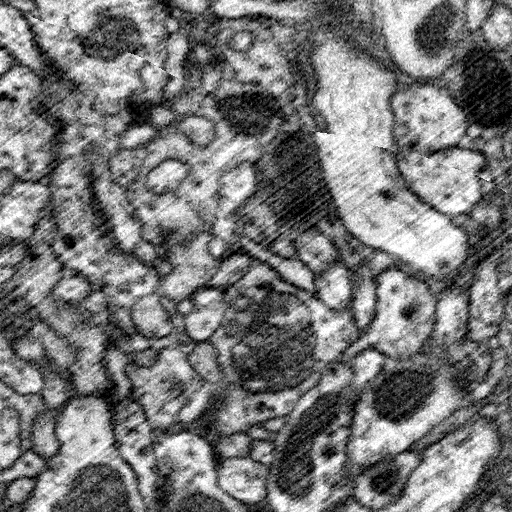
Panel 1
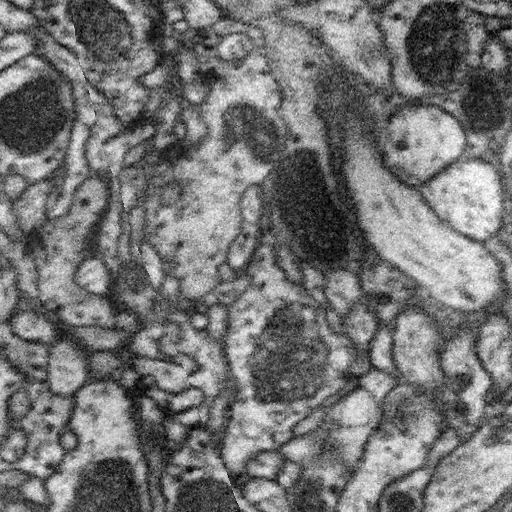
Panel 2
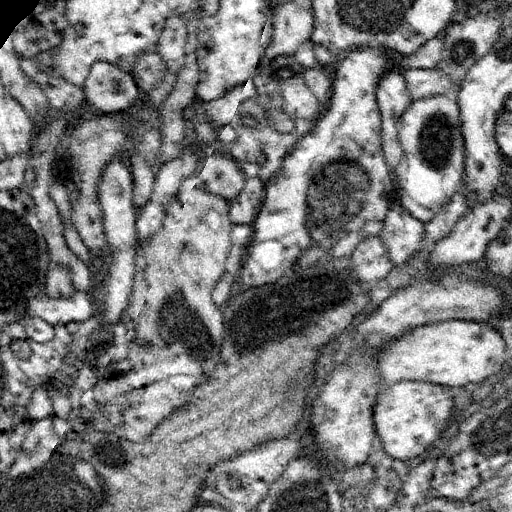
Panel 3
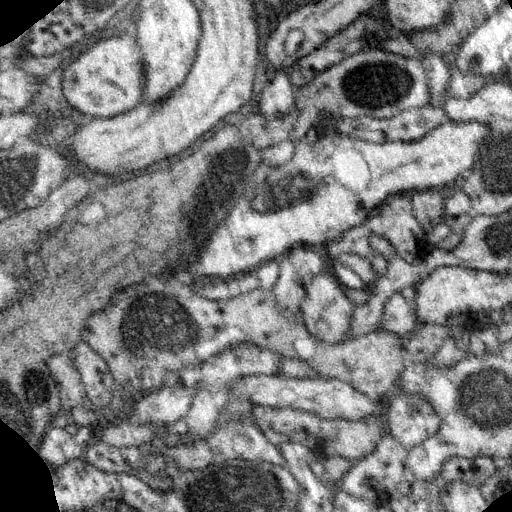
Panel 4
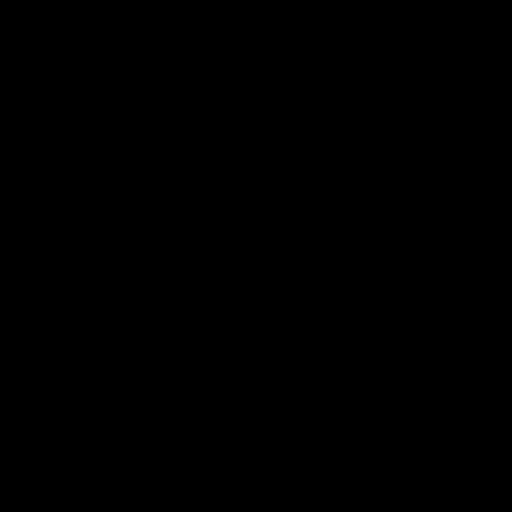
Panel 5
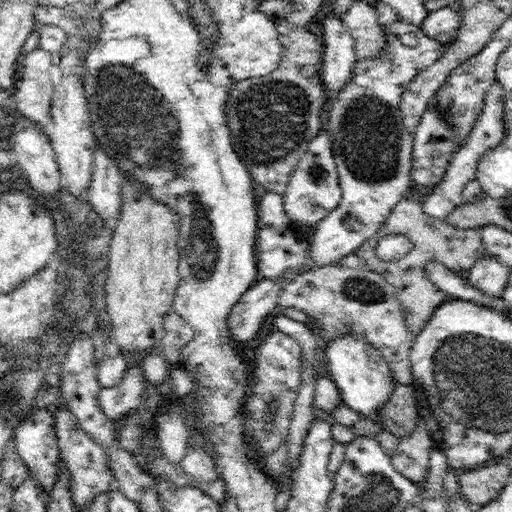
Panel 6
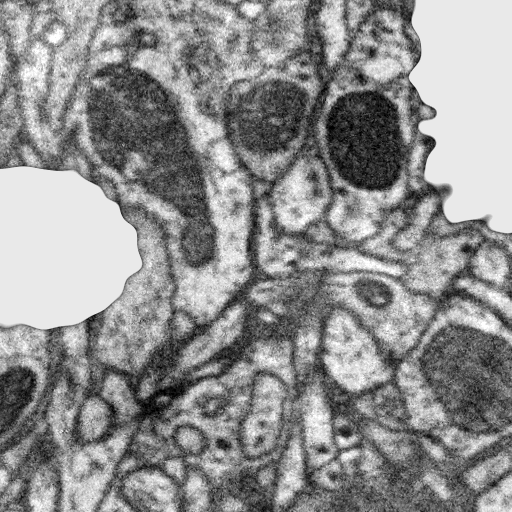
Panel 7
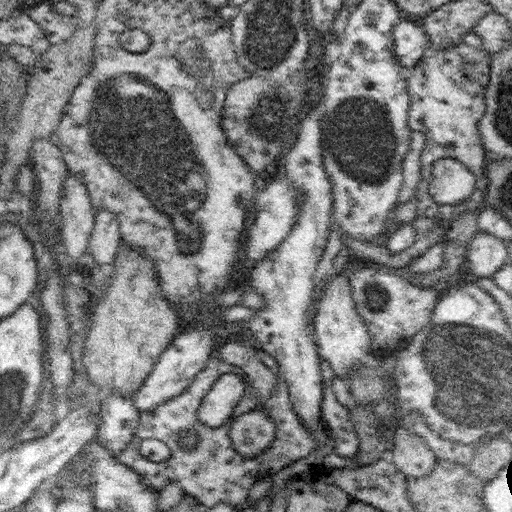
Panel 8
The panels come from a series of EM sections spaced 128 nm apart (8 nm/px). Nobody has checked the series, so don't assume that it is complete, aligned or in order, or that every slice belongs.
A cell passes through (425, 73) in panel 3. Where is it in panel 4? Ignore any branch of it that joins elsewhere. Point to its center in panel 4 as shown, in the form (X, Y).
(439, 74)

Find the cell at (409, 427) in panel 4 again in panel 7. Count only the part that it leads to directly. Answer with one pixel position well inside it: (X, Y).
(491, 263)

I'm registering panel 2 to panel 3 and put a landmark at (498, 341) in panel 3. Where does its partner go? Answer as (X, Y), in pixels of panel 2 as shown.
(508, 319)

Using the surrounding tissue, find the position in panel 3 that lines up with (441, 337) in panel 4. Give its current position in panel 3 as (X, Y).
(187, 74)

